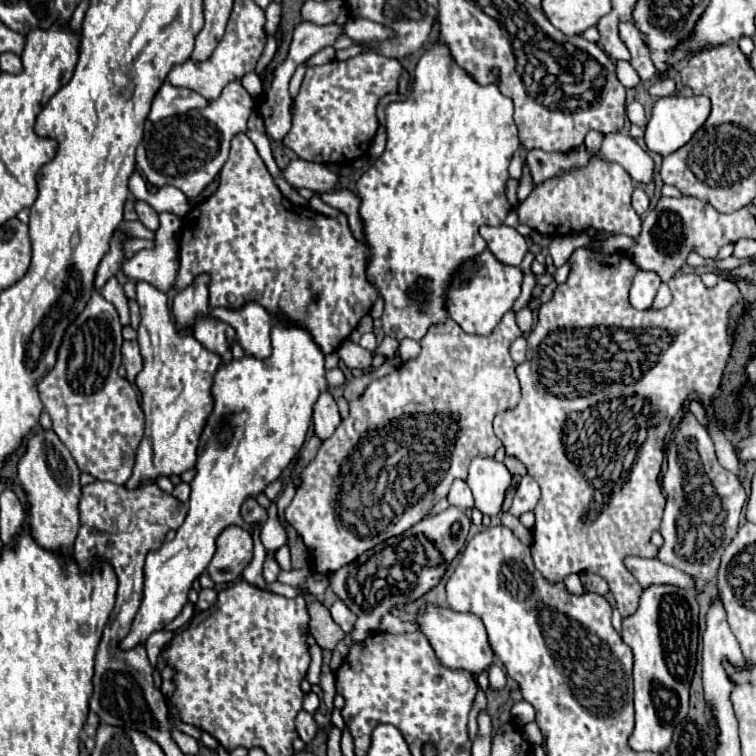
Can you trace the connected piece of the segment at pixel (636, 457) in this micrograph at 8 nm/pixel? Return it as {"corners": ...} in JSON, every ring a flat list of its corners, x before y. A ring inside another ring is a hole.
{"corners":[[588,245,588,247,578,247,570,259,570,275,568,281,558,285,554,291,554,297,540,305,538,309,538,323,532,329,532,333,528,333,528,365,530,365,530,373,524,371,524,395,518,403,518,407,514,407,512,413,502,413,496,415,494,419,494,431,496,435,502,439,506,455,508,457,516,457,518,461,522,461,526,465,528,475,532,475,536,479,536,483,542,489,542,497,534,509,536,513,536,525,532,529,532,537,534,537,534,547,532,547,532,557,534,557,534,565,536,569,552,583,562,581,568,573,580,573,580,571,592,571,596,575,600,575,602,579,608,581,610,591,614,593,618,611,622,617,628,617,636,611,638,607,638,597,642,593,640,583,632,577,632,573,628,573,628,569,624,567,624,557,626,555,640,555,640,557,656,557,658,547,654,547,650,543,650,535,654,531,660,529,660,521,662,521,662,513,664,513,664,495,660,489,660,473,662,473,662,465,664,465,664,451,662,451,662,437,668,431,668,425,674,417,674,413,686,403,686,399,696,397,700,399,704,405,710,405,712,395,716,391,716,387,720,385,722,373,726,369,728,357,730,357,730,343,728,343,728,309,740,301,740,291,736,287,736,283,728,281,728,279,720,279,716,287,704,287,704,283,700,281,700,277,696,273,682,273,676,275,668,281,670,291,672,291,672,303,664,309,646,309,646,311,638,311,630,305,628,301,628,289,632,283,632,277,636,275,636,265,632,265,632,259,626,253,602,253,598,247],[574,387,584,387,584,393,580,395,580,391,576,391,576,395,572,393]]}

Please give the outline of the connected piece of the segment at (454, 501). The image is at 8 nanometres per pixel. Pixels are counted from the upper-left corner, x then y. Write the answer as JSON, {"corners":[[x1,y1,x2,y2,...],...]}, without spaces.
{"corners":[[456,479,450,487,450,493,448,493,448,501,450,505,456,505,458,509,472,509,474,507,474,499,472,499,472,493,470,493,470,487,466,485,466,481,460,481]]}

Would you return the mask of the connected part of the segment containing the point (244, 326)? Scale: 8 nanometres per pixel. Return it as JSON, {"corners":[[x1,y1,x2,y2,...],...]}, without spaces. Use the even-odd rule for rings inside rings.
{"corners":[[248,303,242,309,212,309,210,311,216,321,224,321,236,329,236,341,244,349,246,355,252,357,268,357,272,353,270,331,272,319,266,309,258,303]]}

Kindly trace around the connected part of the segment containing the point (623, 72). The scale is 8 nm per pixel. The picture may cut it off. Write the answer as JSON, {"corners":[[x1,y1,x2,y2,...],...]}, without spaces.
{"corners":[[618,61,616,63,616,73,618,73,618,79,624,87,636,87,640,83,638,73,634,71,634,67,628,61]]}

